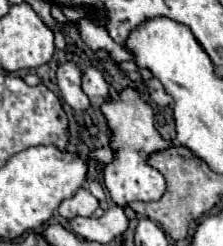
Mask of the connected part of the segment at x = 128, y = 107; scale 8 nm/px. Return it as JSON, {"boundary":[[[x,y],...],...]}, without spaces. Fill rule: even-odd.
{"boundary":[[[125,88],[123,92],[119,92],[119,100],[103,102],[101,112],[111,130],[109,148],[113,150],[113,160],[103,168],[103,184],[109,192],[109,198],[117,206],[125,206],[135,200],[144,202],[159,200],[165,192],[165,178],[161,172],[149,166],[147,160],[153,152],[169,148],[171,142],[163,140],[161,134],[155,130],[151,106],[145,100],[141,100],[135,88]]]}

